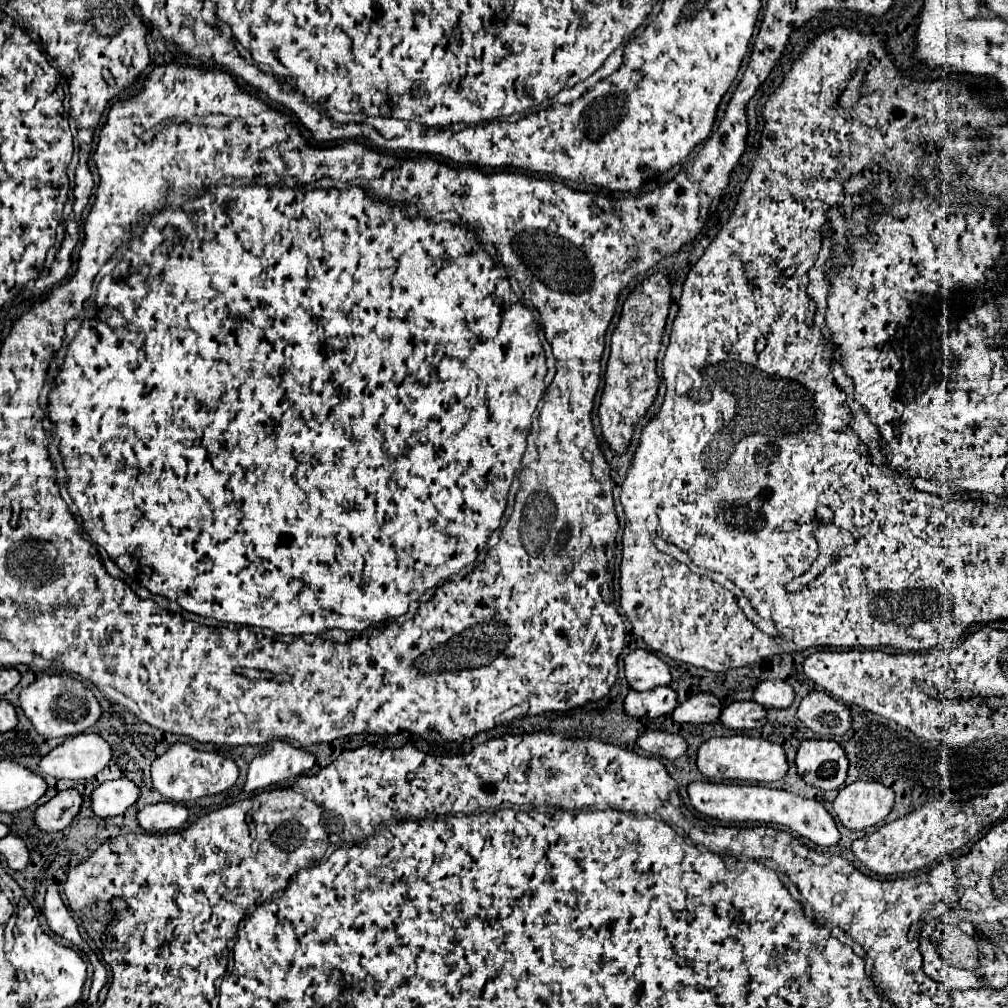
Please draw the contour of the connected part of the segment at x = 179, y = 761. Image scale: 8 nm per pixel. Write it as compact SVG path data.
M183 742L173 744L163 756L155 758L151 764L151 780L153 780L155 790L163 798L173 800L173 802L187 802L201 796L209 796L209 794L219 794L231 788L237 778L239 778L239 770L233 760L223 758L215 752L195 750Z

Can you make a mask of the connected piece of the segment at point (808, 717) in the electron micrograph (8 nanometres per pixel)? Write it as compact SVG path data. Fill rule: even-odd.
M809 692L799 708L797 718L811 728L815 734L825 738L829 736L843 736L851 728L851 714L841 702L837 702L827 692Z

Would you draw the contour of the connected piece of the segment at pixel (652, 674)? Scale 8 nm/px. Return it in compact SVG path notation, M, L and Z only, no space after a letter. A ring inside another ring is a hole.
M633 650L625 656L625 678L633 690L653 690L671 682L669 666L653 650Z

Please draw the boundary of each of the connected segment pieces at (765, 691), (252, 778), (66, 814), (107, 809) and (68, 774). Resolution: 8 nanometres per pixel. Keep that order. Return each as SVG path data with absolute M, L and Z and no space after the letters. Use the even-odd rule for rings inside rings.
M763 680L755 686L753 700L763 708L787 708L795 698L793 688L783 680Z
M269 742L251 760L243 790L263 790L275 782L291 780L307 774L315 764L315 756L295 748L289 742Z
M63 790L55 794L49 802L35 810L35 824L43 832L59 832L71 824L81 808L81 794L77 790Z
M109 780L97 786L91 794L91 812L99 818L123 814L135 800L139 790L131 780Z
M79 734L43 756L39 772L59 780L83 780L99 774L109 760L111 746L99 734Z

